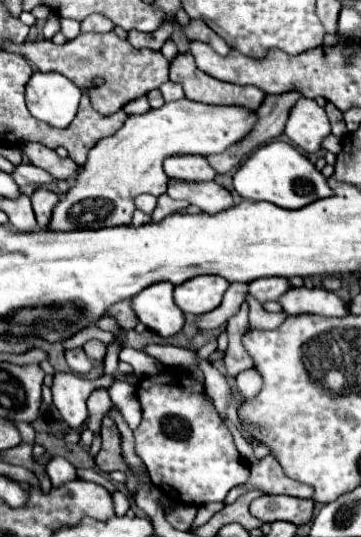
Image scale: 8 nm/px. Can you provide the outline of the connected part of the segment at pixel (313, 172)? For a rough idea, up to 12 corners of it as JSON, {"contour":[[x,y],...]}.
{"contour":[[281,140],[255,150],[235,190],[287,210],[333,194],[327,178]]}

